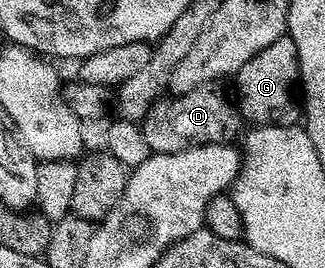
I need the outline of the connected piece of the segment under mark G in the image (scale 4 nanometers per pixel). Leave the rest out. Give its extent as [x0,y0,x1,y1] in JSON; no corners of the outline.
[233,36,301,126]

